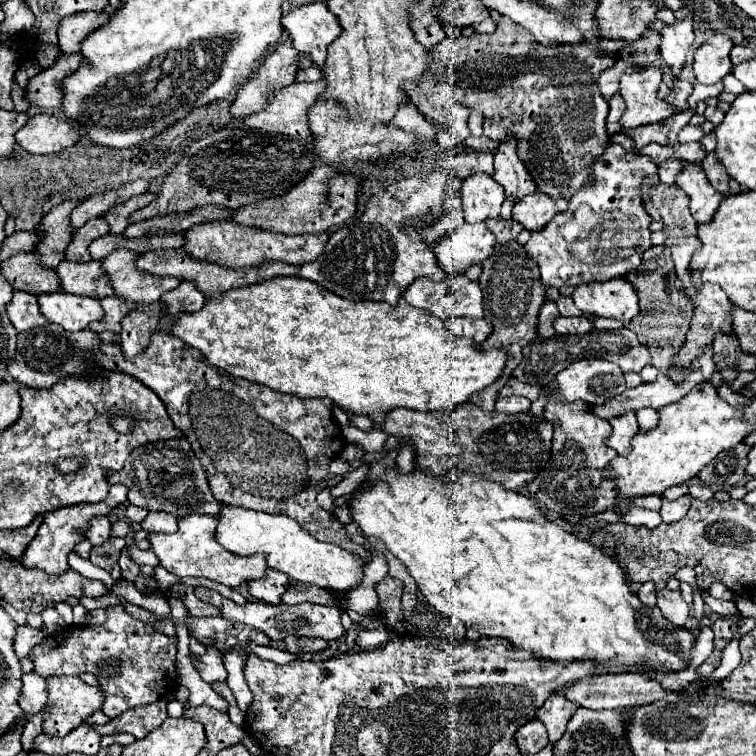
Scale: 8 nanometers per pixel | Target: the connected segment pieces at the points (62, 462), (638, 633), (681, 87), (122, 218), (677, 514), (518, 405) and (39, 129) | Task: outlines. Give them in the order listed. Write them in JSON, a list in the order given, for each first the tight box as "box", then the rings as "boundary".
[{"box":[55,459,83,473],"boundary":[[[59,459],[59,461],[55,463],[55,467],[57,467],[61,473],[77,473],[77,471],[83,467],[83,463],[81,463],[81,459]]]},{"box":[349,465,695,673],"boundary":[[[393,465],[393,467],[387,467],[379,479],[375,479],[375,481],[373,479],[365,479],[359,485],[359,489],[351,495],[349,513],[351,513],[353,523],[365,535],[379,539],[387,547],[387,551],[393,553],[409,569],[409,573],[415,577],[415,581],[419,585],[421,595],[427,599],[429,605],[433,605],[437,611],[445,613],[449,619],[459,619],[467,627],[477,629],[481,635],[503,637],[503,639],[511,641],[515,647],[533,651],[535,657],[539,657],[539,659],[563,659],[563,661],[565,659],[597,659],[597,661],[603,661],[603,663],[611,661],[611,667],[607,669],[609,673],[627,671],[627,667],[635,665],[635,663],[645,665],[645,671],[649,671],[649,669],[655,669],[655,671],[679,671],[691,659],[689,651],[691,651],[691,645],[695,643],[693,635],[687,633],[685,629],[677,629],[671,621],[667,621],[659,613],[657,607],[647,609],[639,601],[637,593],[633,593],[629,589],[625,573],[619,567],[615,555],[607,555],[601,547],[595,547],[589,541],[583,541],[577,535],[561,529],[555,521],[549,521],[535,499],[531,499],[531,497],[527,497],[523,493],[517,493],[517,491],[509,491],[509,489],[505,489],[503,485],[499,485],[495,481],[483,479],[481,475],[475,475],[475,473],[469,473],[469,471],[459,471],[449,481],[445,477],[429,475],[429,473],[425,473],[425,471],[417,469],[417,467],[411,473],[401,473],[399,467]]]},{"box":[666,79,693,111],"boundary":[[[677,79],[673,82],[673,89],[666,98],[669,103],[677,105],[677,111],[688,107],[687,98],[693,91],[693,82],[690,80]]]},{"box":[103,193,155,235],"boundary":[[[143,193],[143,195],[137,195],[137,197],[131,197],[129,201],[125,203],[119,203],[115,207],[111,207],[103,219],[109,223],[109,233],[115,233],[115,235],[121,235],[123,229],[129,225],[129,213],[149,205],[151,201],[155,199],[153,193]]]},{"box":[661,495,691,523],"boundary":[[[683,495],[675,501],[669,501],[669,499],[663,499],[663,507],[661,507],[661,517],[665,523],[671,523],[671,521],[679,521],[681,517],[685,517],[687,509],[691,505],[691,495]]]},{"box":[495,397,531,413],"boundary":[[[501,397],[495,403],[495,409],[501,413],[517,413],[517,411],[527,411],[531,403],[525,397]]]},{"box":[15,115,77,155],"boundary":[[[35,115],[15,133],[15,141],[27,153],[49,155],[61,151],[77,141],[77,131],[55,115]]]}]

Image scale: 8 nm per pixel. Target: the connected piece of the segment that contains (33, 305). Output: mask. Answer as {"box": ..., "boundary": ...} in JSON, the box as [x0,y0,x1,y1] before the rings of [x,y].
{"box":[7,291,47,331],"boundary":[[[15,291],[11,305],[7,305],[7,315],[17,331],[31,331],[35,327],[47,325],[47,319],[39,311],[37,297],[31,293]]]}

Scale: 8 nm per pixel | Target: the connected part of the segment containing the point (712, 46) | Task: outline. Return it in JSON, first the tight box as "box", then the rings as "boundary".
{"box":[693,33,733,85],"boundary":[[[723,33],[711,35],[695,51],[695,61],[693,61],[695,79],[699,83],[711,85],[721,81],[721,77],[725,77],[727,73],[731,73],[731,61],[729,61],[731,47],[733,47],[733,41],[727,35]]]}

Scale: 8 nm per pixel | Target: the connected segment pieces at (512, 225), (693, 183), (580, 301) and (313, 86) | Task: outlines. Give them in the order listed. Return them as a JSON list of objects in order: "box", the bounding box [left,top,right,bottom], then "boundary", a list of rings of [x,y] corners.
[{"box":[491,217,523,243],"boundary":[[[497,217],[497,219],[491,219],[491,229],[495,231],[495,237],[497,237],[497,243],[509,243],[509,241],[515,241],[519,231],[523,229],[519,223],[515,223],[513,219],[503,219],[503,217]]]},{"box":[677,163,723,225],"boundary":[[[685,163],[683,173],[677,177],[677,185],[691,197],[689,209],[691,209],[691,215],[695,217],[697,225],[709,223],[713,219],[713,213],[717,211],[723,195],[717,193],[709,185],[699,163]]]},{"box":[573,277,639,323],"boundary":[[[623,277],[577,285],[573,301],[585,315],[601,315],[623,323],[629,323],[639,313],[637,291]]]},{"box":[241,83,323,137],"boundary":[[[291,83],[281,87],[281,91],[269,93],[269,103],[263,111],[251,113],[241,121],[251,127],[271,135],[287,137],[309,137],[309,127],[305,121],[305,111],[323,93],[323,83]]]}]

